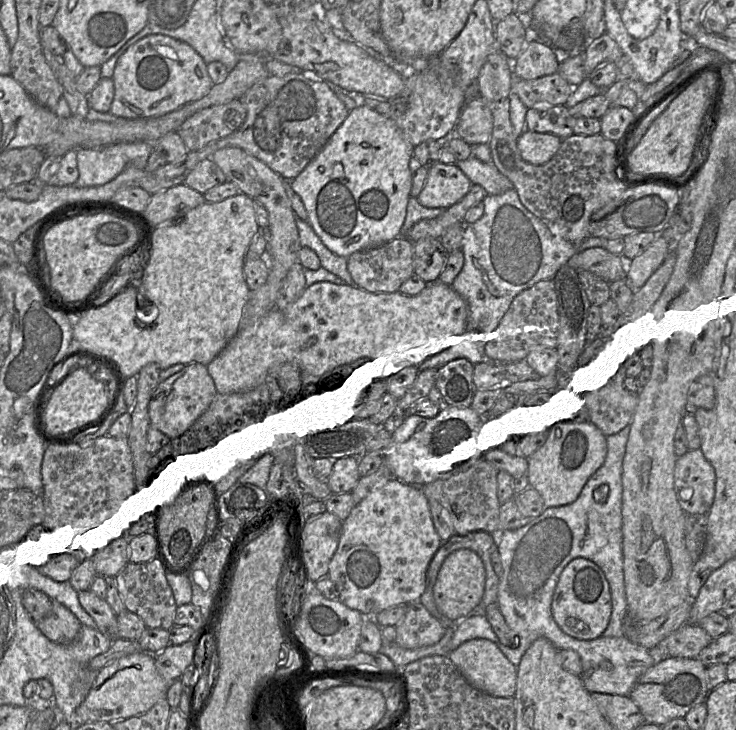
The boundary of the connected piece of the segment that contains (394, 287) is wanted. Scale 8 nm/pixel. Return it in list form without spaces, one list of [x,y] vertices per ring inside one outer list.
[[[399,236],[381,246],[356,252],[347,262],[357,288],[375,296],[399,296],[401,286],[414,275],[413,243],[405,236]]]

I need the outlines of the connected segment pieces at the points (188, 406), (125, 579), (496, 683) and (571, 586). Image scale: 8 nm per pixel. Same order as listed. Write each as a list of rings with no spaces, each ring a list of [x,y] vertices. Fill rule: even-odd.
[[[202,364],[186,365],[183,370],[159,383],[148,405],[150,426],[170,440],[177,440],[192,427],[217,396],[215,383],[207,367]]]
[[[154,555],[146,562],[129,560],[115,576],[119,595],[126,609],[139,616],[149,628],[170,630],[174,625],[177,605],[165,572],[159,558]]]
[[[484,638],[468,640],[451,651],[448,657],[472,687],[494,697],[514,697],[517,667],[505,657],[492,641]]]
[[[583,557],[571,560],[559,576],[551,607],[555,622],[567,635],[579,640],[602,636],[610,620],[612,604],[610,587],[601,568]]]

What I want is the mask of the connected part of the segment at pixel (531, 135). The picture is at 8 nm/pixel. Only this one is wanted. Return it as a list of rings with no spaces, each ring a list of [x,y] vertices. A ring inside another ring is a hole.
[[[525,129],[517,138],[517,147],[525,162],[543,165],[557,153],[561,142],[562,139],[554,134]]]

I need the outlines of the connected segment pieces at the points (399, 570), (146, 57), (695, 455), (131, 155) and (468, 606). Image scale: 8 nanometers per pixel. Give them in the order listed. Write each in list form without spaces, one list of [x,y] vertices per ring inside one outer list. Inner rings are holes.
[[[394,472],[383,474],[343,521],[328,577],[335,583],[343,604],[365,617],[375,617],[390,607],[420,601],[426,588],[428,565],[441,540],[432,522],[422,480],[405,479]]]
[[[161,34],[148,35],[118,59],[114,74],[115,94],[109,113],[124,119],[156,118],[206,96],[214,83],[207,63],[187,43]]]
[[[701,449],[688,450],[677,457],[674,491],[686,514],[706,516],[715,496],[715,470]]]
[[[139,141],[132,143],[118,143],[97,149],[77,149],[77,166],[79,177],[74,184],[79,188],[104,185],[117,177],[127,166],[146,169],[148,158],[154,142]]]
[[[460,548],[444,559],[433,587],[434,601],[439,611],[449,620],[466,619],[481,601],[485,589],[485,567],[479,555],[471,549]]]

